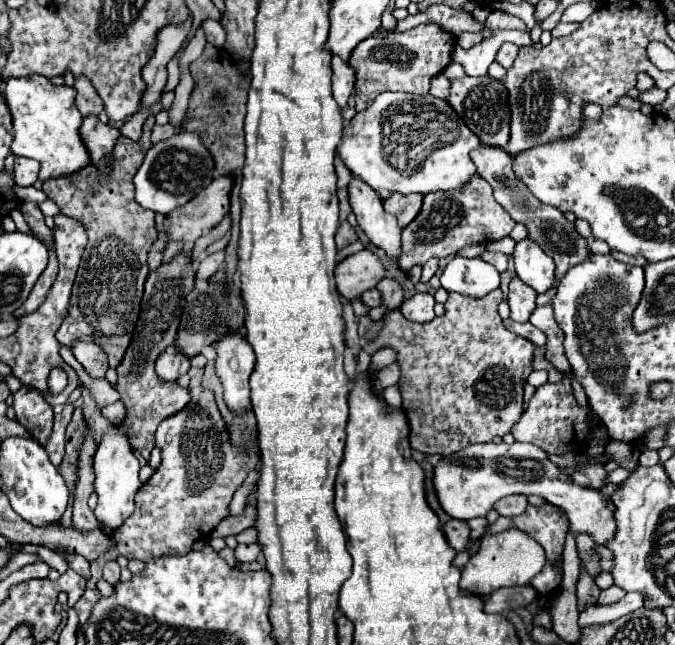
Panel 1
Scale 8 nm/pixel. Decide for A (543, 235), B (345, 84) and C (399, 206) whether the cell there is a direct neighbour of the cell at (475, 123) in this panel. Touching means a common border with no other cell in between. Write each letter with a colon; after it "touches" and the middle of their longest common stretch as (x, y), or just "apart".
A: touches (493, 145)
B: apart
C: apart

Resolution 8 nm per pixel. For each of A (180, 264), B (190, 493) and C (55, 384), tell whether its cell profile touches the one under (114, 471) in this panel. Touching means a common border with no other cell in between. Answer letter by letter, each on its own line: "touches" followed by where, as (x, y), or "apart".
A: touches (126, 437)
B: touches (131, 513)
C: apart

